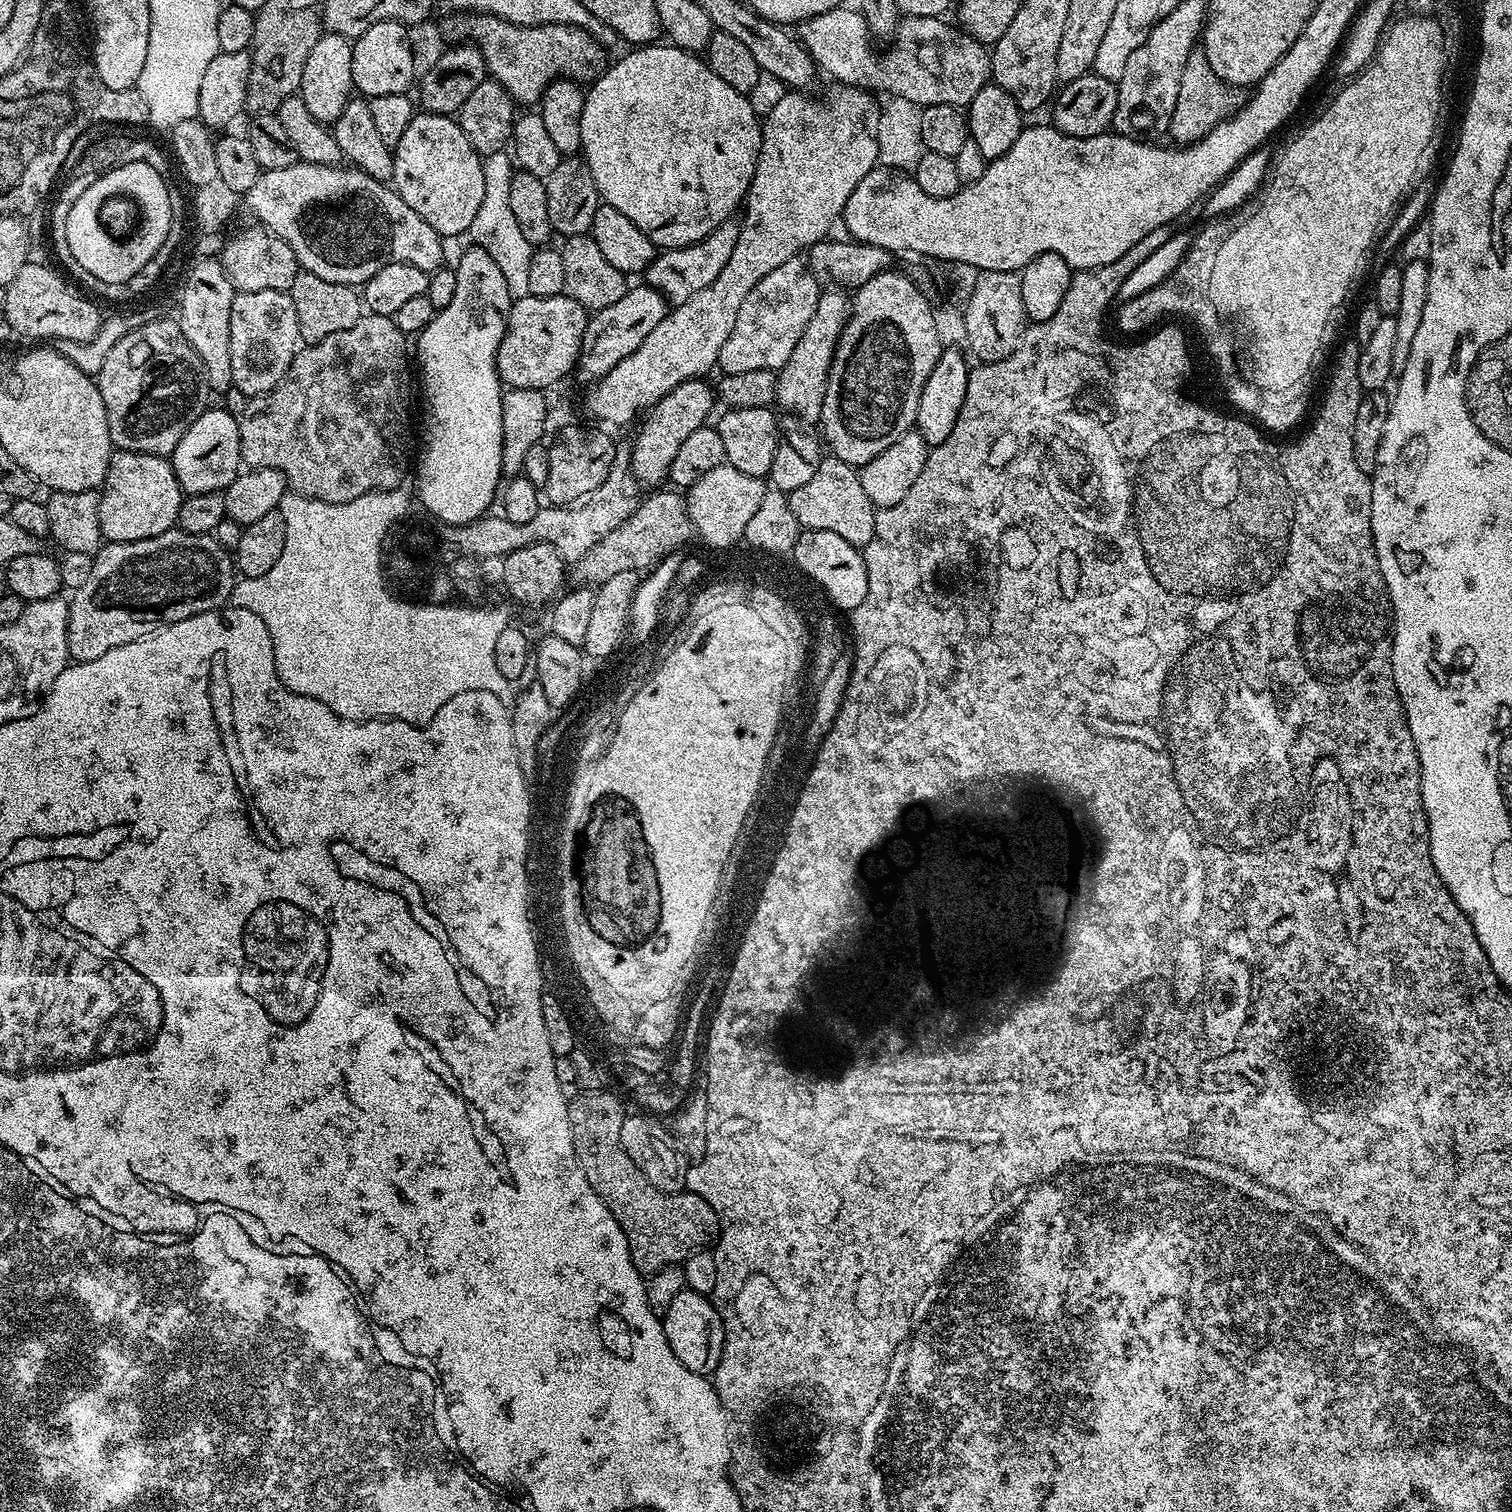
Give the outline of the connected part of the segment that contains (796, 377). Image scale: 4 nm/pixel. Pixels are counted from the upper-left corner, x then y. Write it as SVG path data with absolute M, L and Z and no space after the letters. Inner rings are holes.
M840 290L821 291L816 312L810 318L806 330L802 330L802 338L798 338L798 346L790 350L790 358L776 372L776 401L788 412L793 412L800 420L815 425L822 414L822 402L826 398L828 375L832 365L832 355L836 349L836 341L840 339L840 330L850 311L850 300Z

